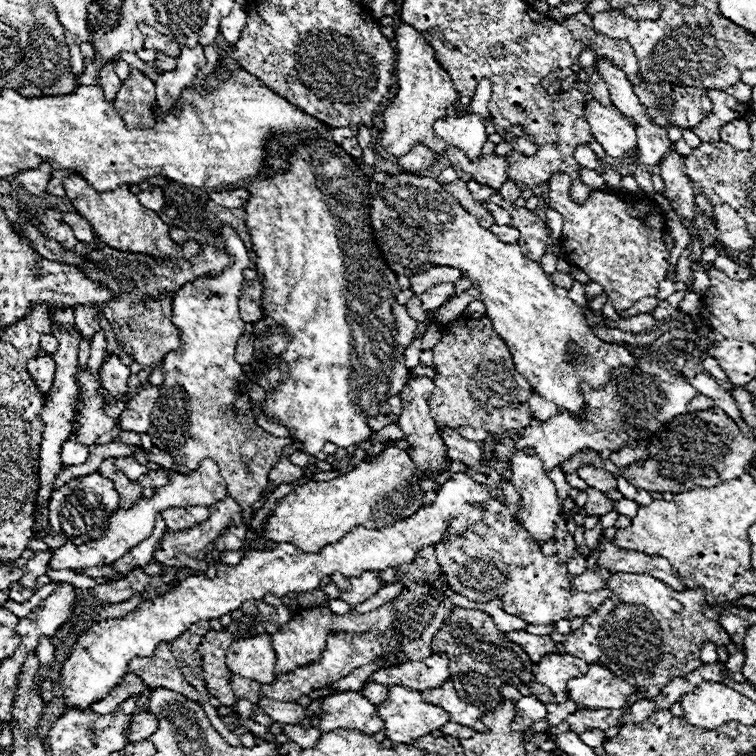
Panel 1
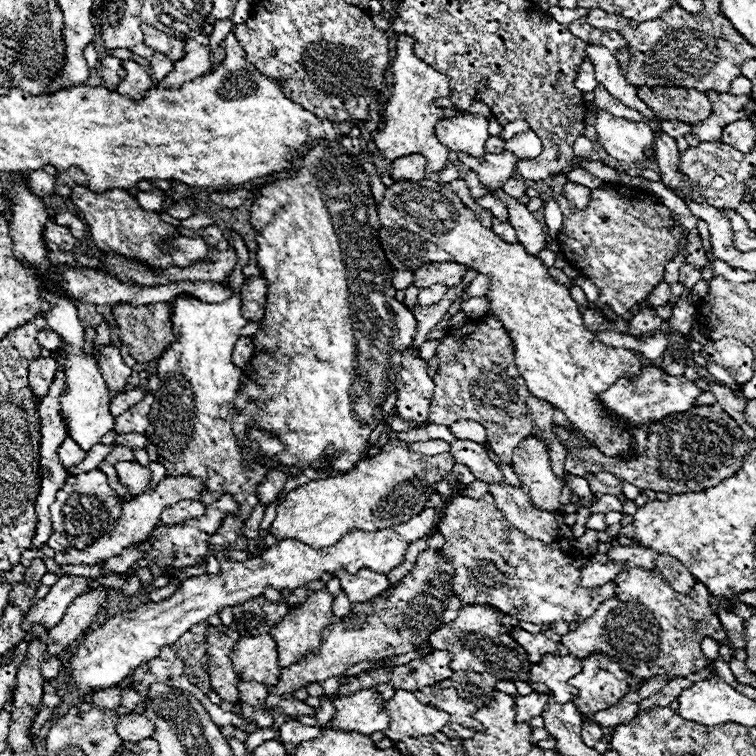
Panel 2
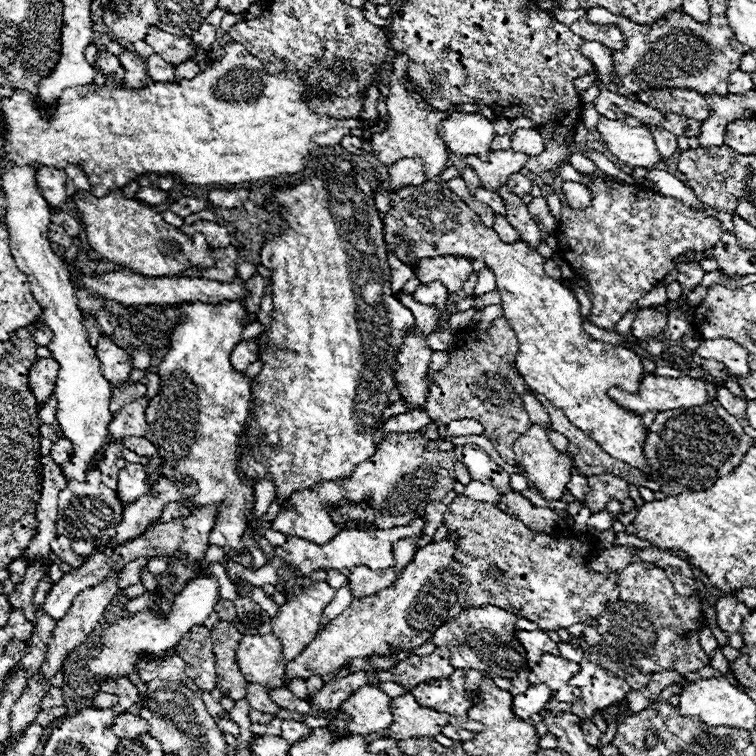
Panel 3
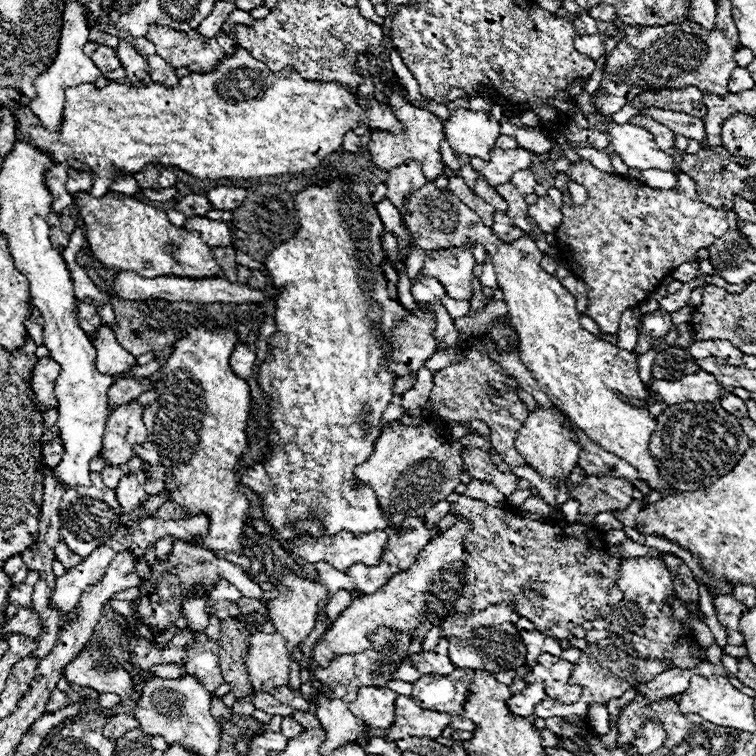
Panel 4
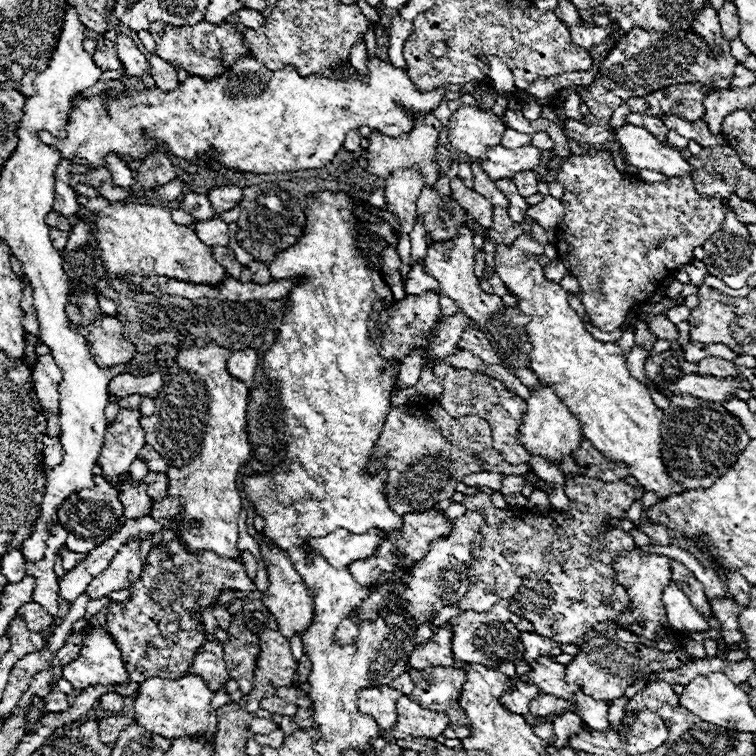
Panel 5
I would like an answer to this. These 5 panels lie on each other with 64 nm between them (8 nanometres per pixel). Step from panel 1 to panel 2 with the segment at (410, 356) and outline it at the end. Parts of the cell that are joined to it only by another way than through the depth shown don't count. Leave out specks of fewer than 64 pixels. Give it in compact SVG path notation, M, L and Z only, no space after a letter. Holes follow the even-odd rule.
M470 270L470 272L464 276L464 282L460 282L460 286L448 290L448 294L444 296L444 302L440 302L440 306L420 306L420 304L414 306L414 318L418 320L418 332L416 332L416 336L414 336L414 346L416 346L416 348L428 340L428 332L434 330L436 324L442 320L442 316L446 314L448 304L452 302L452 298L464 288L464 284L470 284L474 278L476 278L476 272Z

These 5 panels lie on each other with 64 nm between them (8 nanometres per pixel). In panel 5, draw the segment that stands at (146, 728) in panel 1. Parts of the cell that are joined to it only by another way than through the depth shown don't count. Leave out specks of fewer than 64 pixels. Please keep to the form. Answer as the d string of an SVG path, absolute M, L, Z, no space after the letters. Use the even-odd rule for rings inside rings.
M108 716L108 718L102 718L100 720L100 740L106 742L106 744L116 744L120 732L130 726L134 722L134 718L130 716Z

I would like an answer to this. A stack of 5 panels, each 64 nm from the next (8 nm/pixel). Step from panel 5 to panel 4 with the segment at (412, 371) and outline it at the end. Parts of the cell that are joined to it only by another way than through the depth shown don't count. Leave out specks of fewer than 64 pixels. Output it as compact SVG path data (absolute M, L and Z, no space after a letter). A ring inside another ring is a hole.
M408 375L405 377L398 377L393 388L394 395L402 395L405 391L411 389L416 383L416 376Z

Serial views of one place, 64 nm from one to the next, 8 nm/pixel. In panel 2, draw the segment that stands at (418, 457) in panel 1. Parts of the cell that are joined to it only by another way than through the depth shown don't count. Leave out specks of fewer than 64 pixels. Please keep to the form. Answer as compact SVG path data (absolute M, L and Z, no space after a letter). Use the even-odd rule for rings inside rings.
M408 346L402 352L400 360L402 368L396 376L396 390L398 390L398 414L404 420L420 422L420 426L428 426L428 404L432 396L432 378L428 376L428 362L420 356L414 346Z

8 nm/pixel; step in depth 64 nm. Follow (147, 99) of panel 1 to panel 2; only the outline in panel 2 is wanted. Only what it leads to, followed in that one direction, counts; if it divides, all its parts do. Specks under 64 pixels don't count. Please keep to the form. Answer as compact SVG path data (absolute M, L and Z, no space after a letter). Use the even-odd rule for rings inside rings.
M122 60L122 68L126 70L126 76L120 80L116 92L128 94L130 98L142 98L144 92L154 84L152 78L146 74L146 70L134 62L134 60Z

